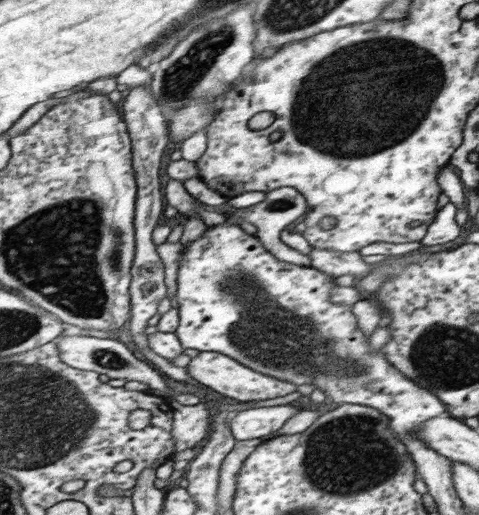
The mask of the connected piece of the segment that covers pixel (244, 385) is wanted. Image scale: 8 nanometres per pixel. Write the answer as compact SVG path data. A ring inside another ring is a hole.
M198 352L196 356L190 358L185 367L191 382L194 384L211 388L211 390L215 390L215 392L227 396L227 398L233 398L238 402L279 398L279 396L285 396L285 394L291 394L291 392L297 390L296 384L260 372L253 372L253 369L245 367L240 361L235 361L232 357L217 352Z

